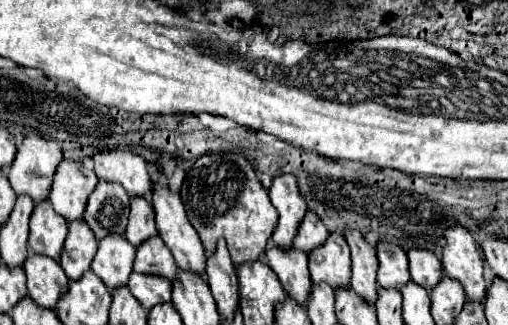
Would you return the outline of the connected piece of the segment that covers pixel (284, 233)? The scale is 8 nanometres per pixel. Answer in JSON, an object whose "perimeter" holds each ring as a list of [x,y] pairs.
{"perimeter":[[[283,174],[273,178],[273,184],[269,188],[269,198],[279,212],[279,224],[271,236],[271,244],[277,246],[279,250],[289,250],[301,226],[303,214],[307,212],[307,206],[299,196],[295,176]]]}

